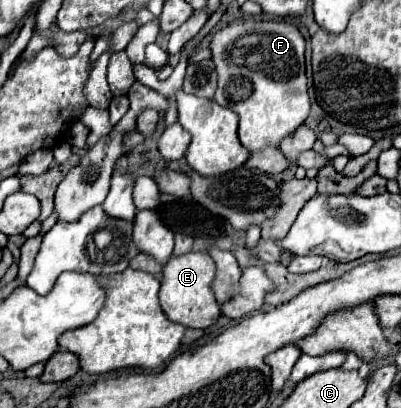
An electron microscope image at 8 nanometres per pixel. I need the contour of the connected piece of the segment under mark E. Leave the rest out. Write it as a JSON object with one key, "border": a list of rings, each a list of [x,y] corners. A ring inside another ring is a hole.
{"border":[[[190,252],[184,256],[172,256],[162,270],[160,282],[160,304],[164,314],[186,328],[208,328],[220,316],[220,306],[212,292],[214,280],[214,260],[206,252]]]}

